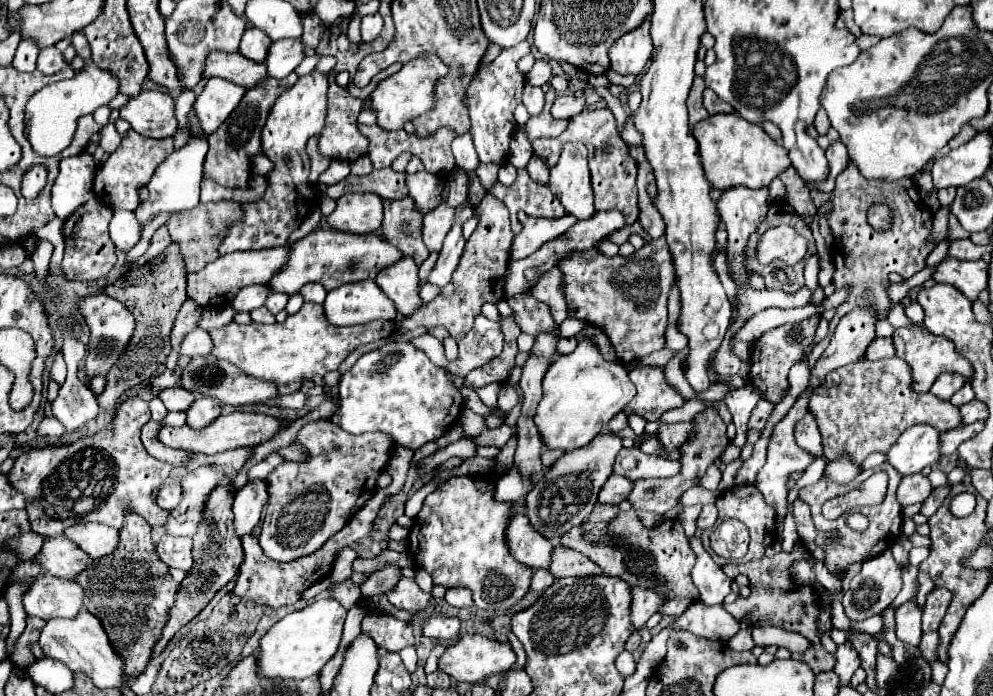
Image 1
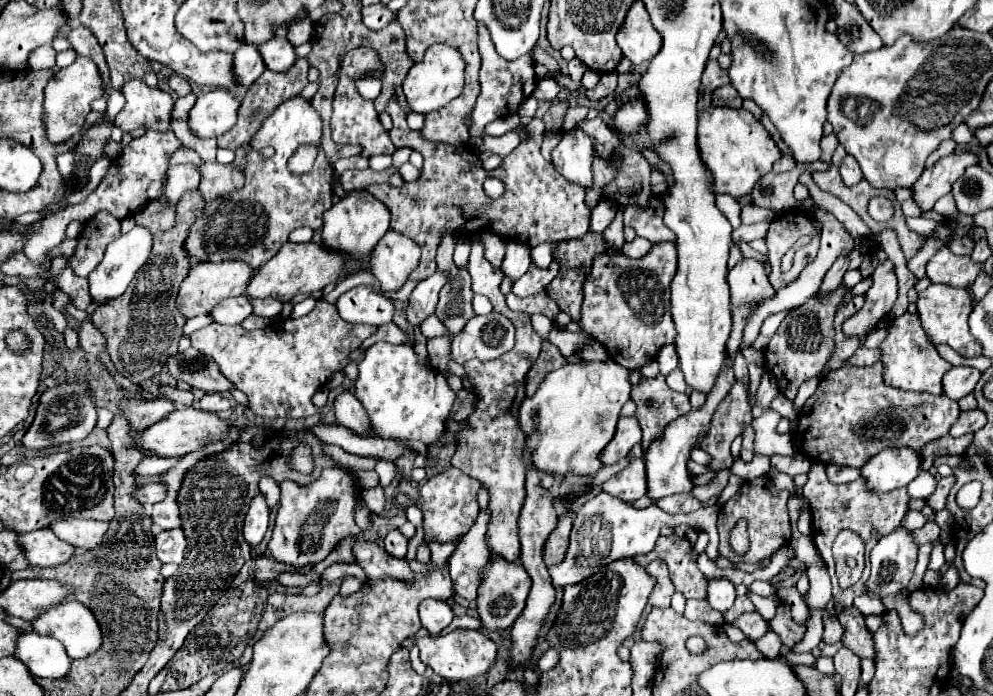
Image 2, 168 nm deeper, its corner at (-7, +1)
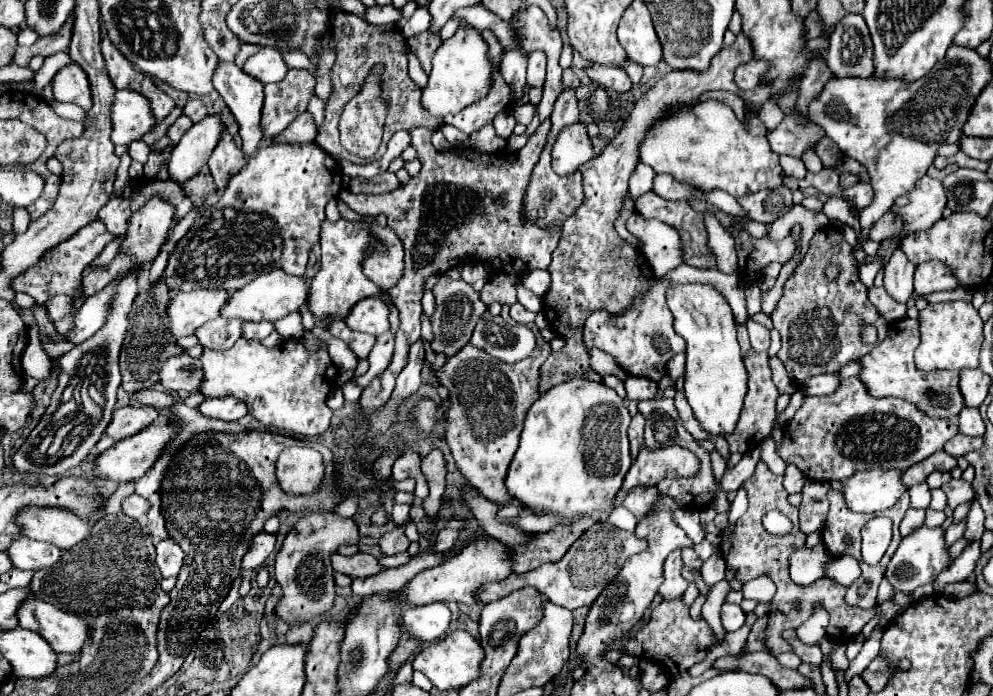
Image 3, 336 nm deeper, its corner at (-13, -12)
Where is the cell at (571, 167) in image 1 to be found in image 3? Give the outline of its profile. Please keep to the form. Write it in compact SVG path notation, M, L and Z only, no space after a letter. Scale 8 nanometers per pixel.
M581 122L563 128L553 144L553 170L559 176L577 172L587 160L593 158L591 138Z

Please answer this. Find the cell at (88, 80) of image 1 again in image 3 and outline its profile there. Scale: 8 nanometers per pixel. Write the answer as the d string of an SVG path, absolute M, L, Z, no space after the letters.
M69 64L53 78L53 94L59 102L71 102L91 110L91 86L79 64Z

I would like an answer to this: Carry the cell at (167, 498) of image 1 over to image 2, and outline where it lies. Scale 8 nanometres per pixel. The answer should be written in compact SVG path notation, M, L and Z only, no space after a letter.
M149 483L149 485L137 487L137 489L133 491L133 497L135 497L141 505L159 503L159 499L165 499L165 485L161 485L161 483Z

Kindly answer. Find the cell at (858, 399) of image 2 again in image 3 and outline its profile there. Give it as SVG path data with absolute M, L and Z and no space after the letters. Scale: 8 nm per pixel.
M851 376L841 380L841 386L829 396L805 396L803 406L783 428L783 444L779 446L777 454L787 464L795 464L809 480L831 482L847 480L847 476L853 476L855 472L873 468L907 470L909 466L943 450L945 442L955 434L959 434L955 420L931 418L925 412L919 412L919 408L899 398L871 398L867 394L867 386L859 380L859 376Z

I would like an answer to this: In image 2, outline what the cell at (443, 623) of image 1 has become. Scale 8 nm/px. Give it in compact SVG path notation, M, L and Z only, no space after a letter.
M425 599L419 605L419 617L425 629L429 629L429 633L433 637L437 637L453 619L453 611L449 607L447 601L439 601L439 599Z

